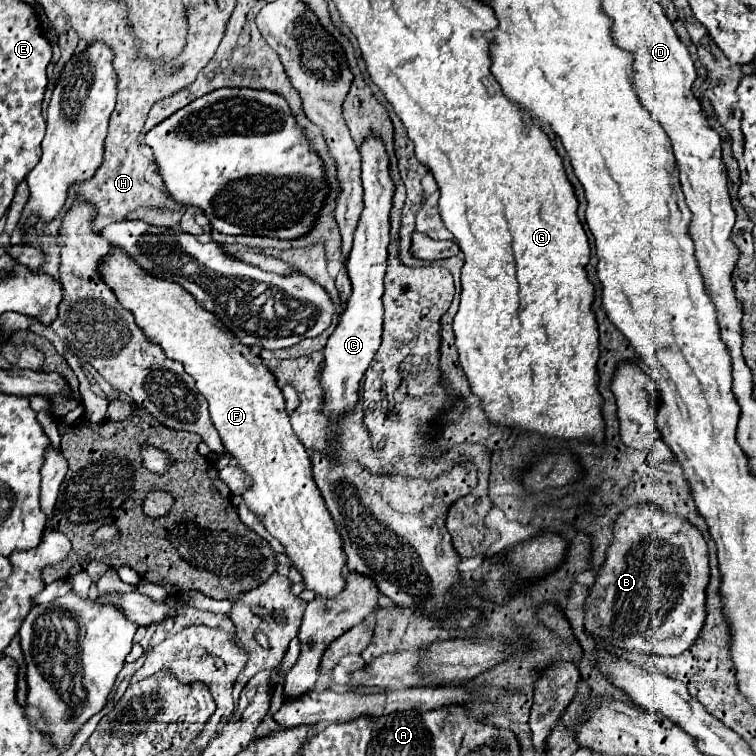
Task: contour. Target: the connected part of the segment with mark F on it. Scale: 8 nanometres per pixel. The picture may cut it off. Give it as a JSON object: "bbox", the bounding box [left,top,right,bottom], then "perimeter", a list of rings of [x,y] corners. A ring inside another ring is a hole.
{"bbox":[100,248,346,598],"perimeter":[[[112,248],[112,252],[102,264],[100,274],[104,276],[104,282],[108,282],[108,286],[116,292],[120,304],[124,304],[134,314],[136,324],[144,330],[144,334],[152,342],[158,342],[168,358],[182,362],[186,372],[196,380],[196,390],[208,400],[212,424],[216,426],[226,452],[232,456],[236,466],[250,478],[250,488],[242,494],[248,510],[254,512],[264,524],[264,528],[270,532],[270,536],[284,546],[284,554],[290,558],[290,562],[302,576],[304,590],[312,590],[316,592],[316,596],[326,598],[338,596],[346,586],[344,542],[332,522],[332,516],[324,504],[320,490],[316,488],[310,454],[296,438],[296,434],[292,434],[288,412],[284,410],[284,396],[276,384],[274,374],[262,364],[258,356],[250,352],[246,344],[232,336],[230,330],[222,326],[222,322],[212,312],[204,310],[180,284],[148,274],[122,250]]]}

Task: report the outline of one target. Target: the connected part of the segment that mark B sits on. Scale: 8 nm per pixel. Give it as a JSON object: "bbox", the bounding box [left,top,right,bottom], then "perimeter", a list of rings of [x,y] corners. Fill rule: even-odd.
{"bbox":[584,504,708,656],"perimeter":[[[654,504],[630,506],[614,524],[614,540],[606,552],[604,568],[586,600],[584,630],[594,638],[606,638],[610,644],[636,650],[640,654],[676,656],[684,652],[704,626],[704,590],[708,584],[708,550],[700,530],[676,514],[666,514]]]}

